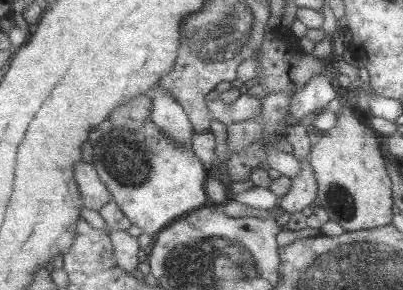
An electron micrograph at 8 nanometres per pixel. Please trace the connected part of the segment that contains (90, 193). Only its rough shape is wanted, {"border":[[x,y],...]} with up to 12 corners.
{"border":[[94,163],[77,165],[86,206],[102,211],[114,194]]}

